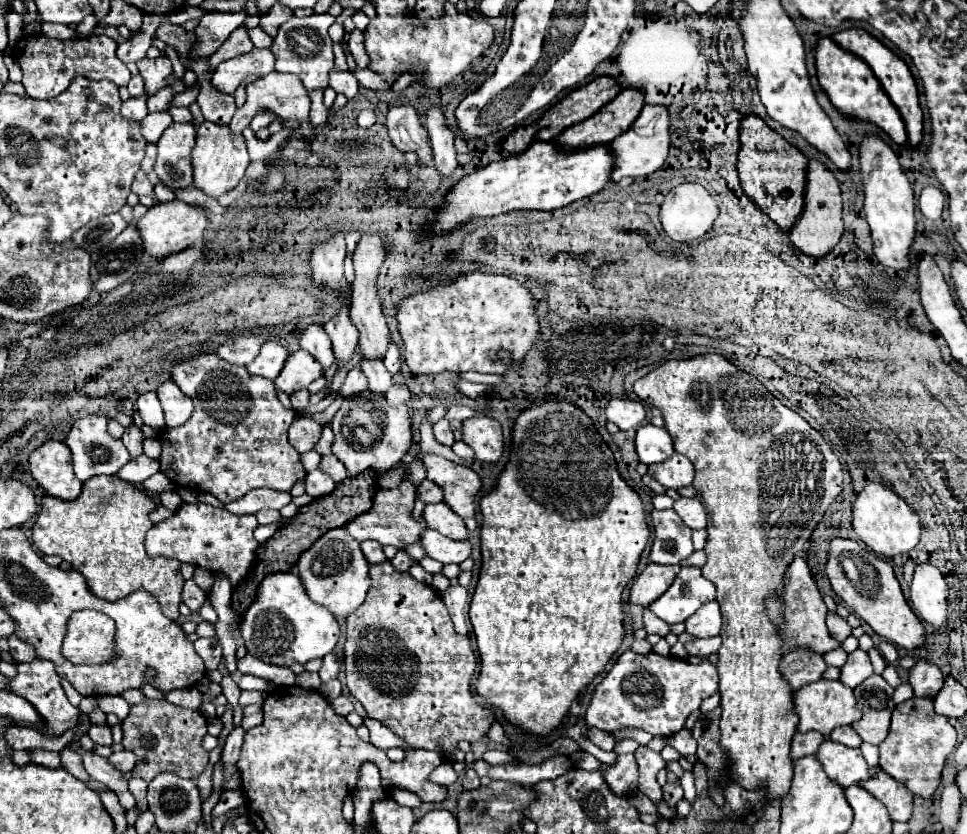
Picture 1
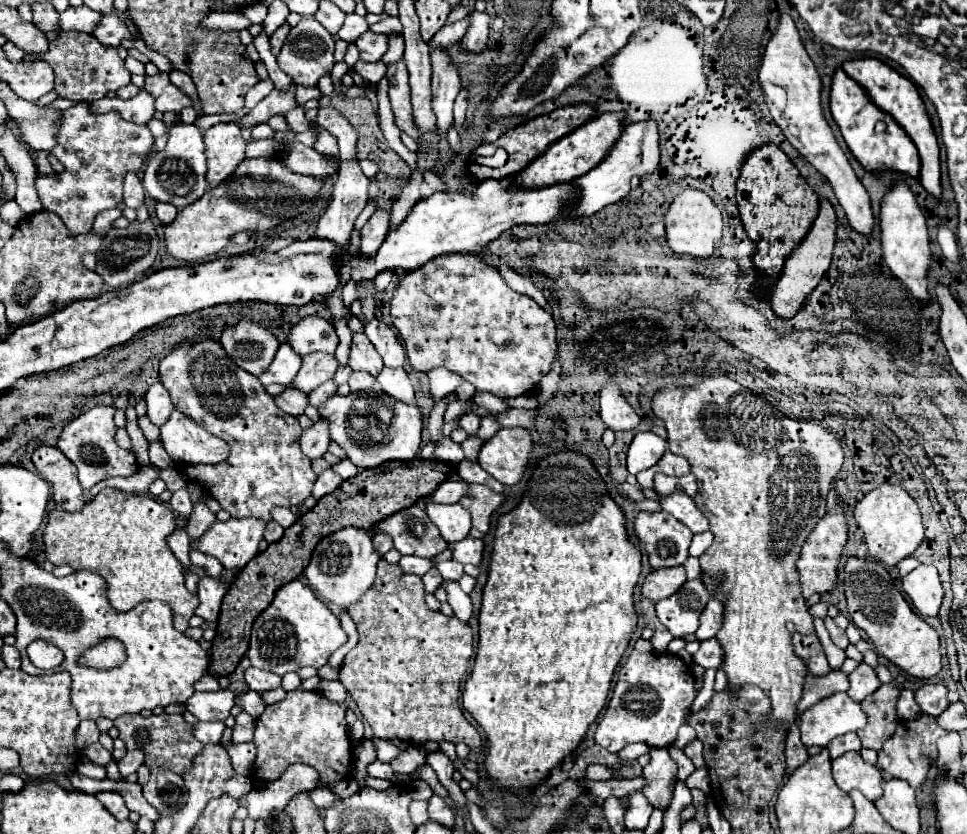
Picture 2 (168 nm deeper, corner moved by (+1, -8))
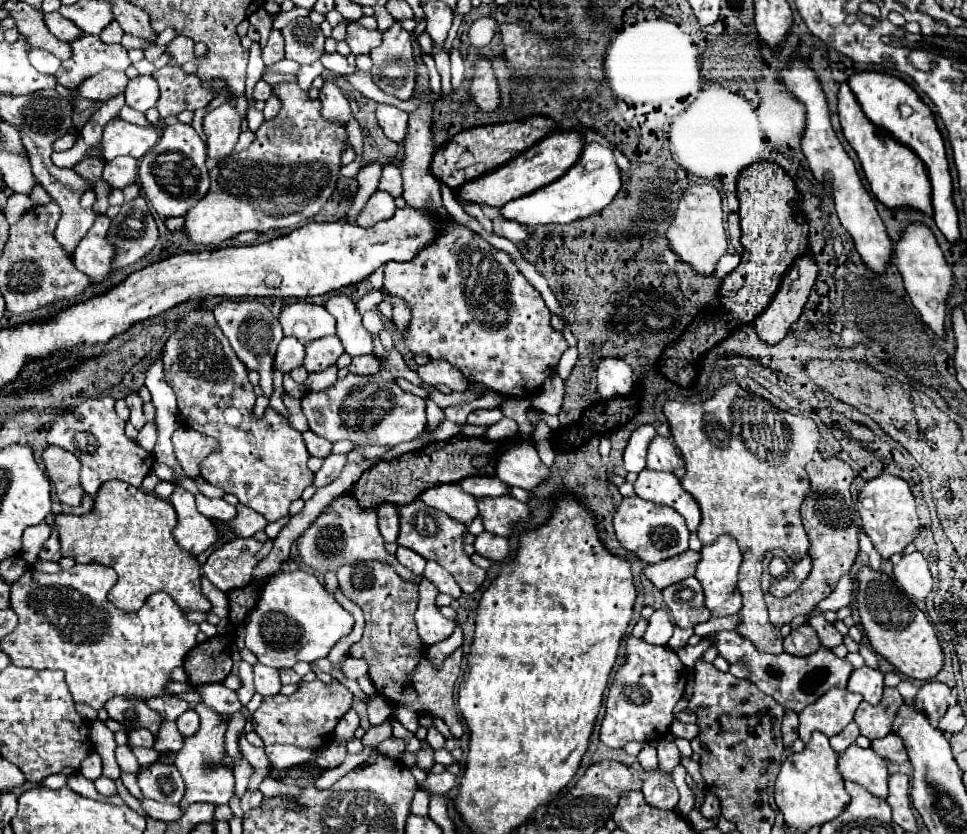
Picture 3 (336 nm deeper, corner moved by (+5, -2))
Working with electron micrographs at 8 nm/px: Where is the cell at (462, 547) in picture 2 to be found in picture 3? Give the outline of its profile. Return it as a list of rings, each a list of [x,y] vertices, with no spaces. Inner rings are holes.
[[[481,532],[475,542],[475,552],[489,558],[489,560],[503,560],[507,556],[507,538],[491,534],[491,532]]]

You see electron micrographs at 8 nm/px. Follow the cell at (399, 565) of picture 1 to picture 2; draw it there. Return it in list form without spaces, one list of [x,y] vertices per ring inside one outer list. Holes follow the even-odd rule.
[[[401,556],[399,566],[401,566],[405,572],[409,572],[409,574],[423,576],[425,572],[429,572],[429,570],[433,568],[433,562],[431,562],[431,560],[425,560],[425,558],[417,558],[417,556]]]

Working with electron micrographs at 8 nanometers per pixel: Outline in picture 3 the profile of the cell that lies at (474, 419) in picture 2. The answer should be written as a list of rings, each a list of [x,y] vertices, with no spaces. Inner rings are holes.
[[[477,408],[469,414],[467,418],[467,424],[477,424],[477,426],[489,426],[497,420],[501,420],[503,414],[499,408],[491,408],[491,410],[485,410],[485,408]]]

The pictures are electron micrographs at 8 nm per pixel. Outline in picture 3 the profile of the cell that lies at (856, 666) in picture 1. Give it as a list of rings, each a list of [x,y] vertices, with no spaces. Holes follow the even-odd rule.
[[[869,666],[853,670],[847,684],[849,692],[857,692],[867,700],[869,704],[877,704],[883,694],[883,674],[879,670],[873,670]]]

